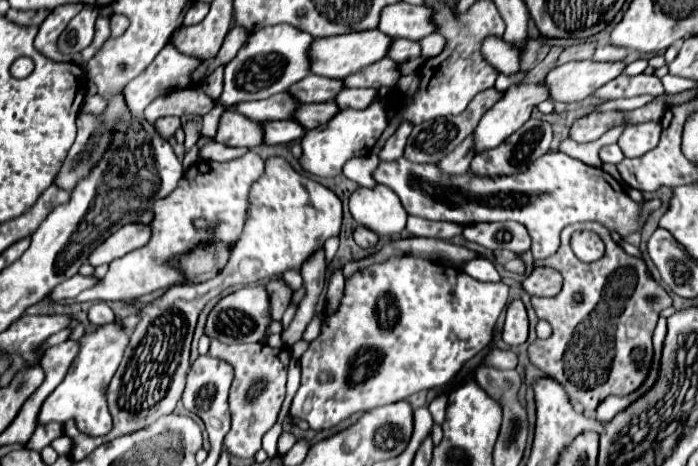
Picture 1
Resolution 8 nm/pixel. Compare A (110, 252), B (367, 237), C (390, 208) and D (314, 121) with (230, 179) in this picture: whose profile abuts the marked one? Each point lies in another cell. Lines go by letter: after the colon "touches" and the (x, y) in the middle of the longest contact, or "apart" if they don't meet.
A: touches (137, 247)
B: apart
C: apart
D: apart

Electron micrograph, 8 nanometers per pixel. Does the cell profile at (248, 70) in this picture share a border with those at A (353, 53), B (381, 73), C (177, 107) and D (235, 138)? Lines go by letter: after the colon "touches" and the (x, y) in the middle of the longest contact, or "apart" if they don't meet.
A: touches (309, 56)
B: apart
C: touches (209, 111)
D: touches (218, 124)

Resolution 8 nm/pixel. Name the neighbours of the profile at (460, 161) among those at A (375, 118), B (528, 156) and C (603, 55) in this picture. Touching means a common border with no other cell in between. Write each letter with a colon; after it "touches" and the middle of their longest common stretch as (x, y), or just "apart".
A: apart
B: touches (470, 163)
C: apart

